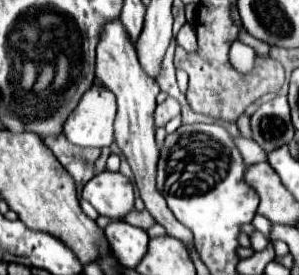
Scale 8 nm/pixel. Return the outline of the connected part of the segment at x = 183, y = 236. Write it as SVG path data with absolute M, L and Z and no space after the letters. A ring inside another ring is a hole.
M113 19L105 23L101 41L97 47L97 65L95 65L97 79L115 93L117 97L117 117L115 117L115 143L119 145L121 153L127 157L133 173L135 173L135 185L141 193L141 199L145 203L145 209L153 215L153 219L165 227L167 235L179 239L185 247L193 247L193 233L181 225L175 215L169 211L165 197L159 193L155 185L157 175L157 161L159 161L159 149L155 143L155 127L153 127L153 111L155 111L155 97L159 95L159 85L145 75L145 71L139 65L133 39L129 33L125 33L125 27L121 19Z

